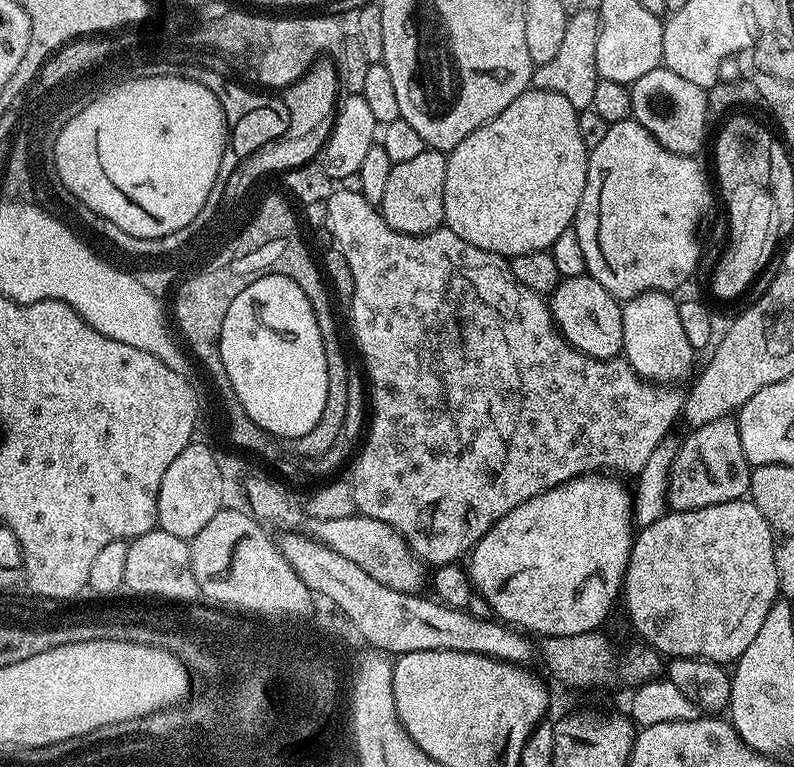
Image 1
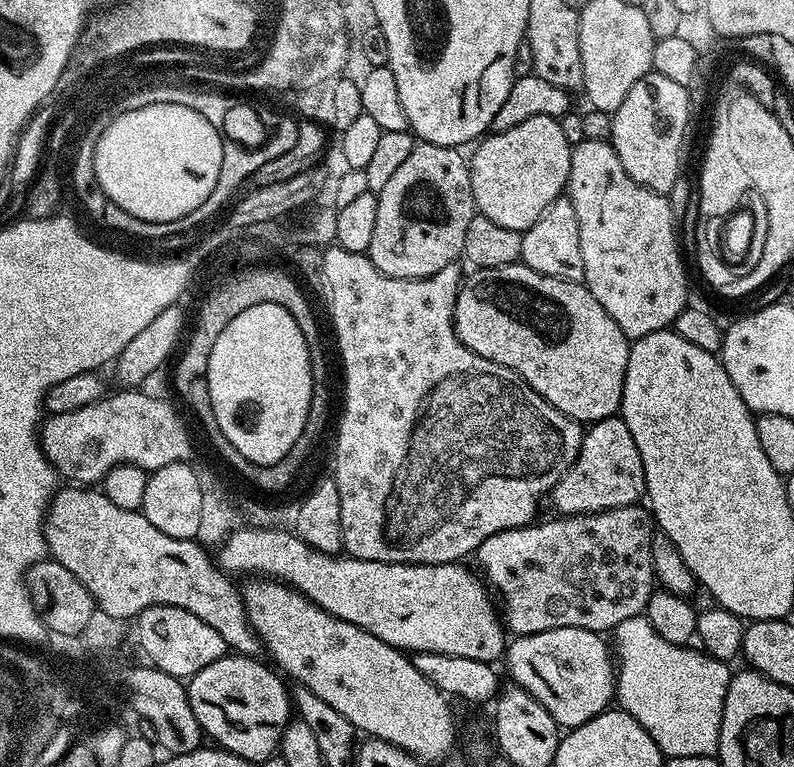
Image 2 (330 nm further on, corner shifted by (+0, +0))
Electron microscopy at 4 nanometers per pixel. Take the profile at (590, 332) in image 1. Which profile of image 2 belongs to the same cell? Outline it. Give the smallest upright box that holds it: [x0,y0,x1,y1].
[452,262,630,426]

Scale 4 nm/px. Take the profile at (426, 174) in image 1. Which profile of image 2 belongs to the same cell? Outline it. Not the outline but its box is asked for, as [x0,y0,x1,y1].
[366,143,477,280]

